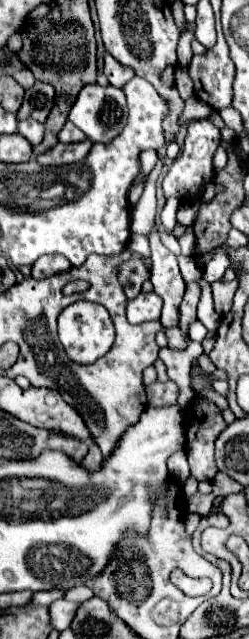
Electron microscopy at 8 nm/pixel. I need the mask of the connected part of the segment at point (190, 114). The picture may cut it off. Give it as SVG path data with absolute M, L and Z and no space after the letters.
M191 96L187 102L185 102L185 110L179 118L179 124L187 122L187 120L199 120L199 118L207 118L209 114L213 114L215 110L211 110L211 106L203 106L199 98Z

